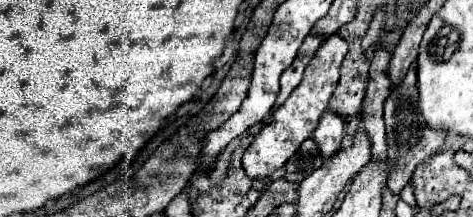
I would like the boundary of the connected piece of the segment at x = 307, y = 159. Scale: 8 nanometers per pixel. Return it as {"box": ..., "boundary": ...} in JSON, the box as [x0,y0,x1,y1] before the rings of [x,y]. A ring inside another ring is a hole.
{"box":[284,139,324,183],"boundary":[[[306,139],[300,145],[300,149],[286,161],[286,165],[284,165],[286,175],[284,175],[284,179],[292,181],[292,183],[300,183],[310,173],[314,173],[322,163],[324,161],[322,161],[322,157],[318,153],[318,145],[312,139]]]}

